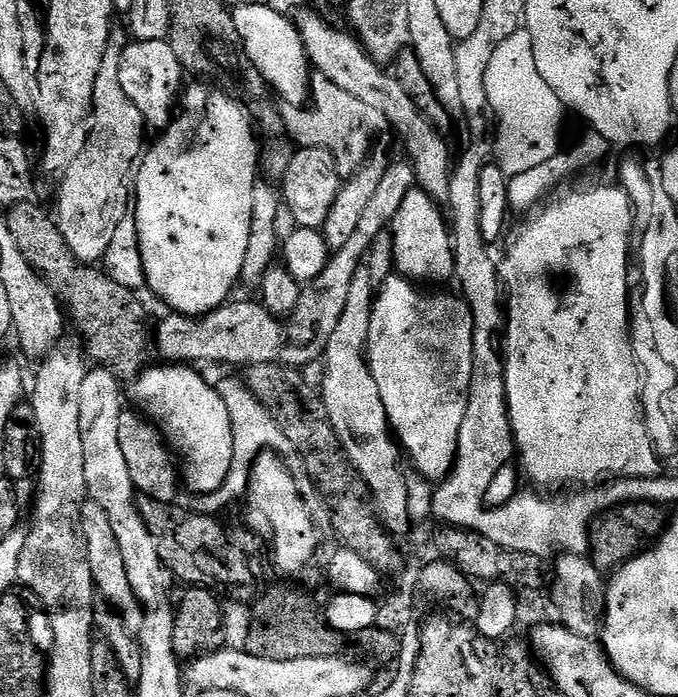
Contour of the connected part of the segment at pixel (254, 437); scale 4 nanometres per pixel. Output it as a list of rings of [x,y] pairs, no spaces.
[[[243,379],[224,380],[221,384],[218,384],[218,391],[222,402],[226,402],[226,410],[230,410],[230,422],[234,434],[234,458],[230,466],[230,474],[224,485],[217,492],[199,497],[199,511],[205,514],[220,514],[220,511],[227,504],[234,503],[239,496],[241,499],[247,493],[252,464],[260,457],[261,452],[271,450],[277,454],[284,454],[284,451],[289,451],[290,448],[284,431],[280,429],[275,418],[268,413],[266,406],[262,406],[262,402],[258,402],[258,398],[254,398],[254,394]]]

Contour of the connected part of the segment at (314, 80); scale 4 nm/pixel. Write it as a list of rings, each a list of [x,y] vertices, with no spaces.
[[[320,73],[311,77],[309,105],[285,105],[281,109],[281,116],[286,135],[297,147],[321,147],[331,152],[342,180],[353,177],[364,165],[372,150],[372,138],[390,128],[383,113],[362,99],[352,97],[346,90],[339,89]]]

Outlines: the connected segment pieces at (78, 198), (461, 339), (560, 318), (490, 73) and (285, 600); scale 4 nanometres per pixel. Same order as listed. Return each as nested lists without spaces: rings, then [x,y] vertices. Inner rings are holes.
[[[119,34],[108,41],[100,73],[94,82],[92,129],[86,150],[82,150],[74,166],[70,166],[70,170],[58,180],[60,201],[56,204],[54,219],[66,246],[81,264],[95,265],[103,261],[118,226],[129,219],[130,185],[134,180],[134,169],[146,148],[142,111],[126,96],[119,81],[119,60],[125,45],[125,38]]]
[[[393,274],[375,293],[372,301],[372,317],[370,318],[370,334],[366,359],[374,374],[374,382],[378,382],[378,394],[382,394],[382,406],[386,406],[389,425],[403,451],[412,459],[412,464],[428,480],[439,482],[445,480],[456,464],[458,450],[458,434],[462,430],[462,418],[466,418],[468,391],[470,390],[471,370],[474,367],[474,318],[468,301],[459,295],[451,296],[448,292],[419,292],[413,281],[400,274]]]
[[[606,182],[592,184],[589,188],[576,188],[565,196],[558,196],[545,203],[535,215],[528,218],[533,220],[528,220],[521,226],[516,241],[508,248],[508,257],[504,261],[501,259],[498,264],[502,288],[506,293],[506,335],[502,340],[504,381],[508,395],[508,417],[518,460],[520,456],[525,474],[544,488],[564,488],[567,484],[592,486],[604,481],[604,472],[656,472],[656,463],[661,457],[657,455],[656,447],[649,436],[641,404],[640,364],[635,360],[632,346],[626,344],[628,340],[624,330],[627,319],[623,289],[621,285],[610,288],[608,284],[608,279],[620,281],[620,268],[624,265],[622,252],[627,250],[629,238],[628,207],[634,201],[620,195],[620,192],[613,191]]]
[[[525,28],[500,42],[486,70],[488,107],[498,132],[494,134],[494,158],[508,178],[532,170],[550,160],[561,147],[560,132],[565,105],[542,79],[535,65],[533,38]]]
[[[272,588],[269,592],[261,591],[257,595],[252,608],[252,621],[248,624],[248,637],[243,647],[254,658],[270,658],[270,662],[294,662],[298,658],[330,658],[344,652],[345,633],[336,632],[328,625],[321,605],[315,604],[308,592],[295,588]]]

